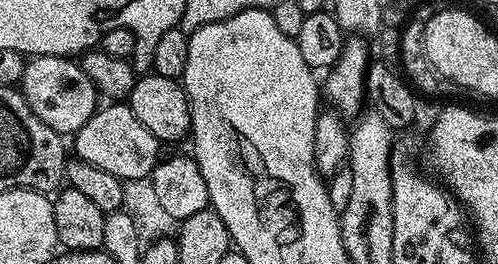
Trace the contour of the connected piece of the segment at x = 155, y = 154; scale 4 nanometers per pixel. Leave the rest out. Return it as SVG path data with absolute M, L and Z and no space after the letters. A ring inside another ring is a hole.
M112 101L107 105L101 106L78 129L74 136L76 142L75 158L86 161L90 165L98 165L98 169L106 169L106 173L114 173L121 181L128 179L147 180L156 164L162 158L162 144L160 140L134 117L132 108L124 101ZM108 106L108 107L104 107Z

